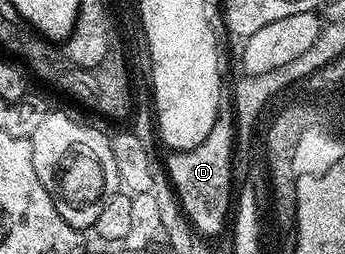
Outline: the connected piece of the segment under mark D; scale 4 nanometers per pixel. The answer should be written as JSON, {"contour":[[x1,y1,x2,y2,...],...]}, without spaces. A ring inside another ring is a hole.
{"contour":[[222,103,220,110,217,111,215,118,215,126,211,126,211,134,207,134,207,138,203,138,203,142,199,142,199,146,195,146,186,152,170,151,169,161,163,164,163,168,169,177,169,183,172,185,177,194,177,200,181,204,182,211,193,224,194,230,202,237,217,238,222,235,220,233,226,231,227,225,231,220,231,209,235,204,235,187,232,182,232,158,235,141,235,113,232,103]]}

